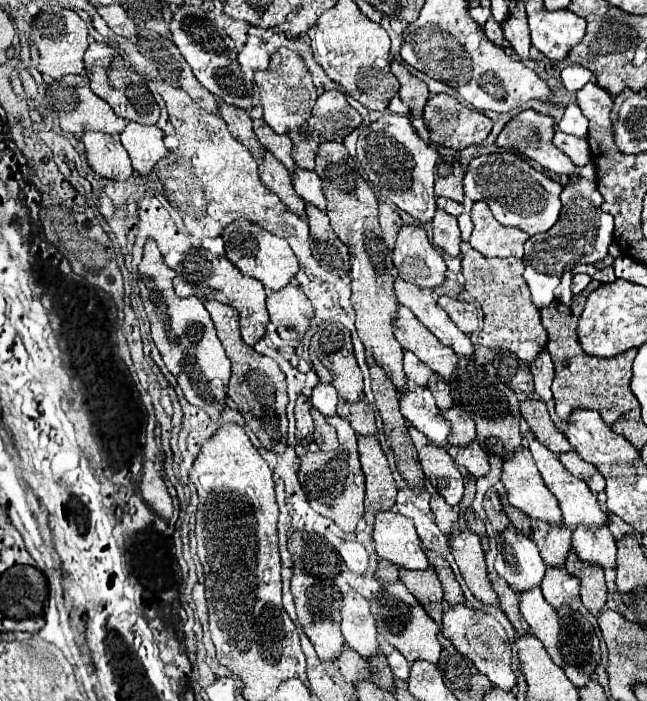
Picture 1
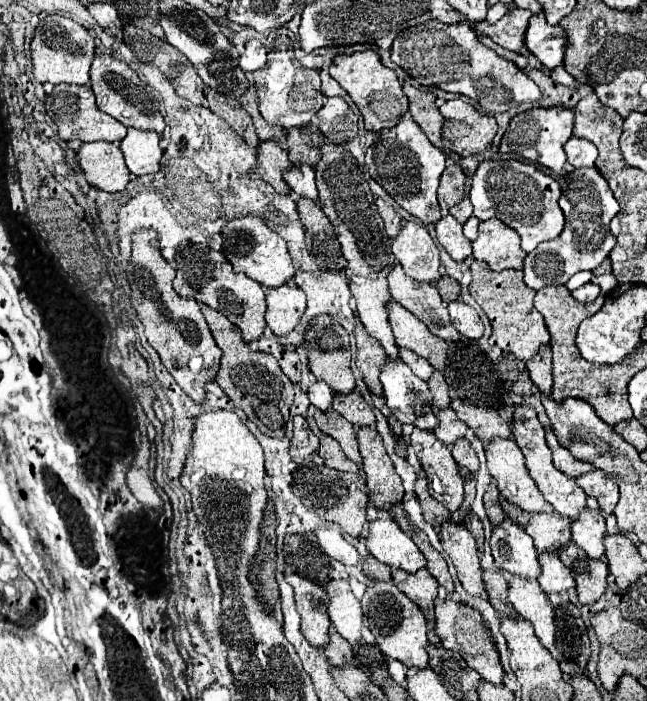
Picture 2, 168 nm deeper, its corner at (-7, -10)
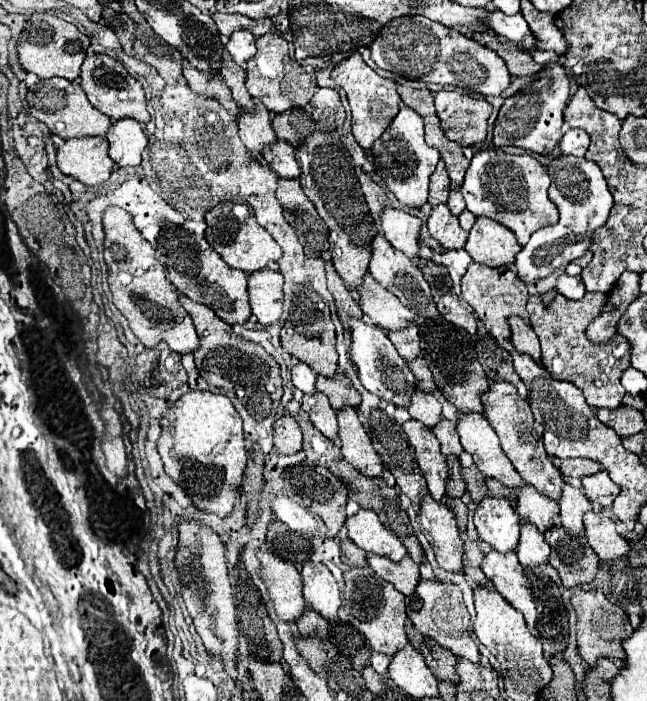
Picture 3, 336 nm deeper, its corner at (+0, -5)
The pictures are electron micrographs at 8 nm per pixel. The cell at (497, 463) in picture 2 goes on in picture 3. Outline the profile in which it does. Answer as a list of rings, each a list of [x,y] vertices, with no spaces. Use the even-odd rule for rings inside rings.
[[[460,410],[456,412],[456,418],[458,418],[456,430],[460,436],[462,448],[468,454],[472,454],[478,470],[484,476],[494,478],[510,488],[522,486],[522,478],[514,470],[514,466],[510,466],[510,460],[506,458],[506,454],[502,454],[500,440],[490,430],[490,424],[486,422],[486,418],[482,414],[470,414]]]

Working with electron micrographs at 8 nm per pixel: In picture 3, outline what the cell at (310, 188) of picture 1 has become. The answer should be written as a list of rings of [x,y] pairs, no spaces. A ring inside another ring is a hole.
[[[278,138],[276,142],[266,144],[260,154],[262,154],[262,158],[266,158],[268,166],[278,172],[278,176],[282,176],[282,178],[298,178],[300,176],[298,162],[294,158],[294,146],[288,144],[286,140]]]

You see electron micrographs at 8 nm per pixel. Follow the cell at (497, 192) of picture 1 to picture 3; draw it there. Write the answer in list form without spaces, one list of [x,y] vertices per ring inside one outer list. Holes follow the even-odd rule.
[[[480,150],[474,154],[472,164],[466,170],[462,194],[466,208],[474,216],[486,216],[504,224],[516,234],[518,244],[526,246],[536,230],[558,222],[558,208],[550,202],[550,198],[546,198],[548,186],[550,176],[546,174],[546,168],[530,154],[514,156],[504,150]]]

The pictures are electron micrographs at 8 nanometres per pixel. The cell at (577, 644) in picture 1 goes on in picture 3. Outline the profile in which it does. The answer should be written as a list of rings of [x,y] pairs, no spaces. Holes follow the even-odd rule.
[[[488,550],[482,560],[482,572],[492,580],[492,584],[498,588],[498,592],[514,606],[518,612],[524,614],[526,624],[530,632],[542,642],[544,646],[544,656],[552,658],[554,654],[564,650],[564,642],[568,638],[568,632],[564,626],[568,626],[568,612],[564,610],[560,590],[558,586],[548,586],[550,576],[546,576],[540,568],[524,568],[514,552],[498,552],[498,550]]]

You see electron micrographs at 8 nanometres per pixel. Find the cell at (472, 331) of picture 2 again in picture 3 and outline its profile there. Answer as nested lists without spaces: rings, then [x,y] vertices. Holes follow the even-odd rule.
[[[444,294],[438,300],[436,306],[438,306],[438,312],[448,322],[452,322],[454,326],[460,326],[460,328],[468,330],[470,334],[476,332],[476,318],[474,318],[474,314],[460,302],[460,298],[456,294]]]

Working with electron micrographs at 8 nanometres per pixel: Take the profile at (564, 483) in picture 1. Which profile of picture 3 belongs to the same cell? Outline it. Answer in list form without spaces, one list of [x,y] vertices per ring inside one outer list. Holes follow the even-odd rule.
[[[502,380],[492,382],[488,390],[482,394],[482,404],[484,404],[484,416],[488,424],[498,434],[504,454],[508,456],[516,472],[522,476],[522,480],[530,482],[538,492],[546,494],[548,498],[558,500],[558,494],[562,494],[562,476],[558,468],[552,464],[552,458],[544,450],[542,424],[534,420],[528,402],[518,394],[516,386],[510,382],[502,382]]]

